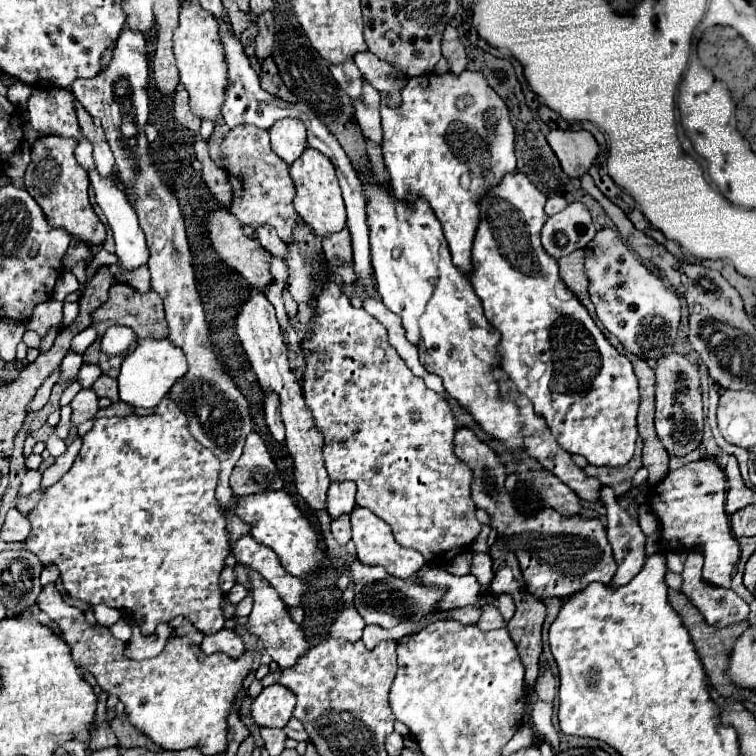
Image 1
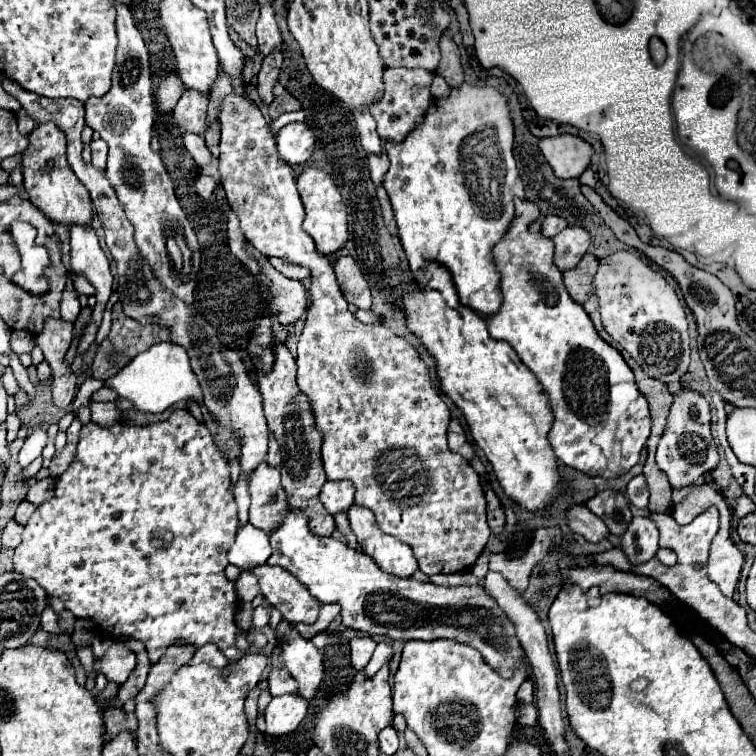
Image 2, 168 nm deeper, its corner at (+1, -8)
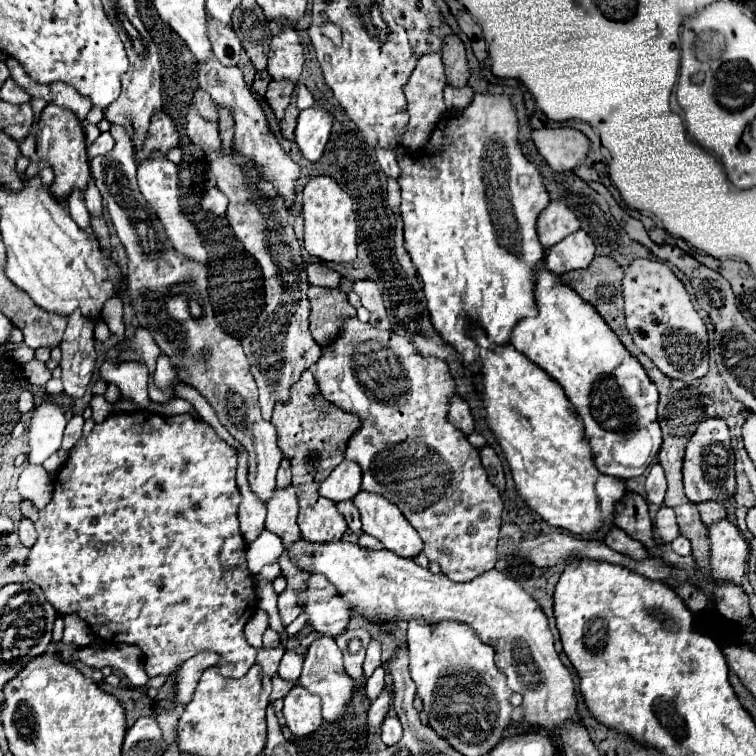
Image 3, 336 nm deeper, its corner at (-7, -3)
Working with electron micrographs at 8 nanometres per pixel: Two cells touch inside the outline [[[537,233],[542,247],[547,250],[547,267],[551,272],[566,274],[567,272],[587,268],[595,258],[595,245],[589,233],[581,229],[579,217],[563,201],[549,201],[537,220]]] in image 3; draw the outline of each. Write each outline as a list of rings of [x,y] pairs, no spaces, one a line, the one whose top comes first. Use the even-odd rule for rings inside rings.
[[[549,201],[538,216],[537,233],[542,247],[552,247],[579,229],[579,217],[563,201]]]
[[[584,229],[572,232],[547,250],[547,267],[551,272],[567,272],[587,268],[595,258],[595,245]]]

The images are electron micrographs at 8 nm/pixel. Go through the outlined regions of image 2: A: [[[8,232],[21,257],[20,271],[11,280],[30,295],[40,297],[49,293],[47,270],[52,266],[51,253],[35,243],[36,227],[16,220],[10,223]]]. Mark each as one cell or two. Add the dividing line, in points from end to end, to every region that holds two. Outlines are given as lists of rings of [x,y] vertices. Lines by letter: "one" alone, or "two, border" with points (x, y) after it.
A: one

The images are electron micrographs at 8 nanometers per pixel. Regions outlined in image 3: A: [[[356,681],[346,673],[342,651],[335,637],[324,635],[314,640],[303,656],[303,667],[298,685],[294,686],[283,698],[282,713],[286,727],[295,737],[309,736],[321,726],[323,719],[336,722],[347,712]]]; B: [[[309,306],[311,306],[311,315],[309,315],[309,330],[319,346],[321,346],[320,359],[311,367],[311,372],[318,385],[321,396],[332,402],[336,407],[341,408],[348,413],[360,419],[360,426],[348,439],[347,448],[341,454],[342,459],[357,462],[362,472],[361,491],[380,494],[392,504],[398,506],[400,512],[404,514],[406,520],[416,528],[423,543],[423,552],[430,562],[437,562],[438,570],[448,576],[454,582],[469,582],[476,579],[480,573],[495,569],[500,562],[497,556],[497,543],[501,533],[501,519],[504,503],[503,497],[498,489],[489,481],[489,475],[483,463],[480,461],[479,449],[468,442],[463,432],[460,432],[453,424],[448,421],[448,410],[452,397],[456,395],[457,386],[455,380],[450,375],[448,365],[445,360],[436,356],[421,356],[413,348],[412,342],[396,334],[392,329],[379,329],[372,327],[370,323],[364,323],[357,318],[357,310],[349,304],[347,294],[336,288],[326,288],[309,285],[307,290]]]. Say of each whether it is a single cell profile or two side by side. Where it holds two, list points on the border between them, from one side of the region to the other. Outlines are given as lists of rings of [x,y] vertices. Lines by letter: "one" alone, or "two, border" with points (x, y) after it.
A: two, border (298, 685), (314, 693), (319, 698), (320, 713), (323, 718)
B: two, border (356, 315), (346, 317), (340, 323), (336, 335), (328, 343), (321, 346)

